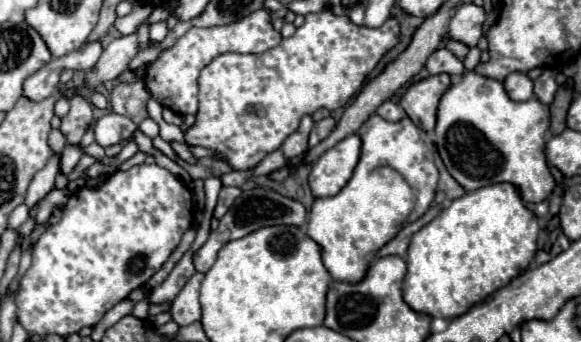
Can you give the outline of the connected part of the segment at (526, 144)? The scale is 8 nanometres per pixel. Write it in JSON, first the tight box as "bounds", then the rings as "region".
{"bounds":[434,72,556,204],"region":[[[464,72],[462,80],[452,84],[440,100],[434,142],[448,172],[464,190],[472,192],[482,186],[510,182],[526,202],[538,204],[556,188],[544,154],[548,126],[550,118],[536,98],[512,102],[502,82]]]}

